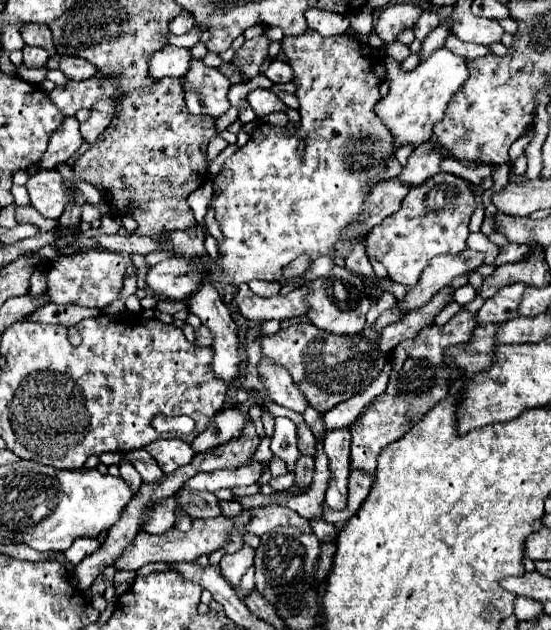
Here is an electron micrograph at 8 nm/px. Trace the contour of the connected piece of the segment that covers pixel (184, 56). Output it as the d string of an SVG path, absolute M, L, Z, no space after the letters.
M167 45L165 49L153 53L149 59L149 71L153 77L185 77L189 71L189 65L193 61L193 55L185 47Z

